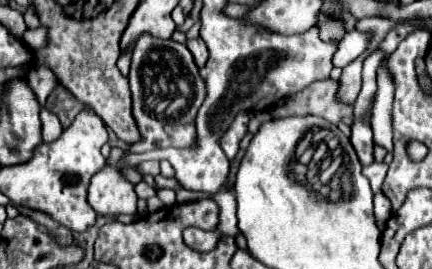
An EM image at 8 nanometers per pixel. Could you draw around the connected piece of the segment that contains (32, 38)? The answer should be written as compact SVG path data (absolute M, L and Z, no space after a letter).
M37 27L37 29L33 29L33 31L25 31L23 41L25 41L31 49L37 49L39 45L45 45L45 33L43 33L43 27Z

